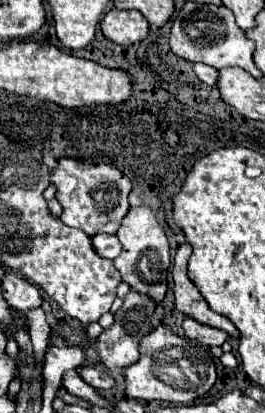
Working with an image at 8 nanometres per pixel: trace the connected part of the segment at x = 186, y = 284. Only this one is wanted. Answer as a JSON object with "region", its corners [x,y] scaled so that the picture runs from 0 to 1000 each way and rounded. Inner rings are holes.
{"region":[[[698,584],[675,593],[668,617],[660,617],[660,642],[653,642],[653,676],[660,676],[660,743],[728,768],[736,777],[766,787],[796,787],[819,797],[842,797],[864,806],[864,816],[902,816],[894,792],[849,772],[842,763],[811,758],[789,734],[766,724],[751,700],[728,690],[728,680],[706,671],[706,632],[721,617],[721,593]]]}

